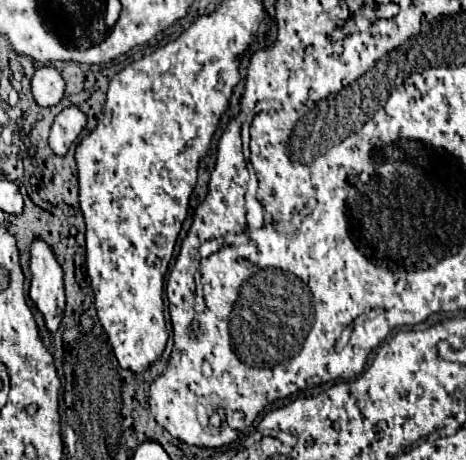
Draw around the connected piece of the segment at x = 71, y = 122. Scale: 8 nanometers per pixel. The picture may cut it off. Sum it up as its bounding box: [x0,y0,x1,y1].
[50,108,86,156]

